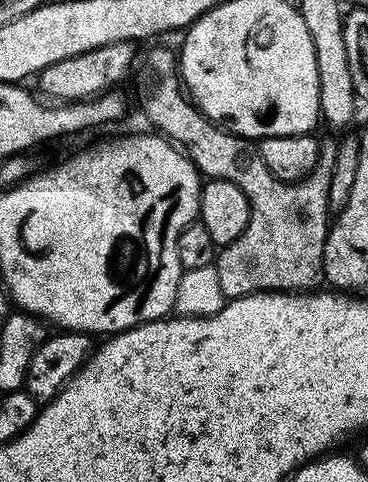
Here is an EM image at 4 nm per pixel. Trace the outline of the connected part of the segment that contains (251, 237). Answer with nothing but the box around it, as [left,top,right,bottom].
[136,46,338,300]

